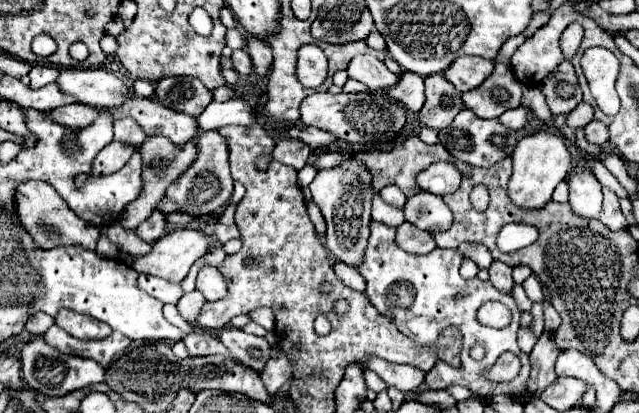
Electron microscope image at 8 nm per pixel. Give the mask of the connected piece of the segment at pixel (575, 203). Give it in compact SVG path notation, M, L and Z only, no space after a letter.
M575 168L569 178L569 204L573 214L581 218L599 218L601 212L601 184L599 180L583 168Z

